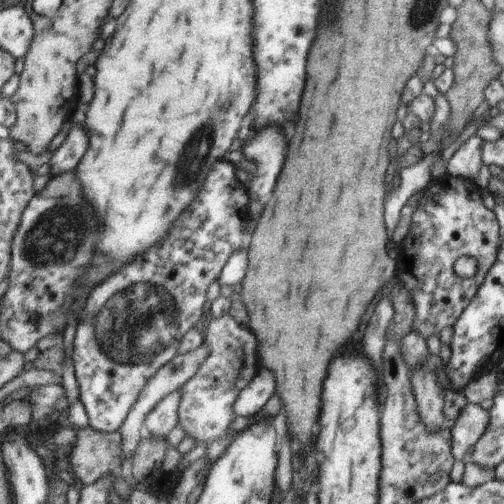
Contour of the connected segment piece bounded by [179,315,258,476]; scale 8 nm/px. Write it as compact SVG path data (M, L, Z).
M226 315L222 318L215 317L210 322L205 340L205 343L211 344L212 354L198 374L183 386L183 403L179 413L186 435L194 437L197 443L208 442L208 476L215 462L227 453L234 439L241 433L235 432L232 436L228 430L236 420L236 401L258 374L258 338L250 328Z

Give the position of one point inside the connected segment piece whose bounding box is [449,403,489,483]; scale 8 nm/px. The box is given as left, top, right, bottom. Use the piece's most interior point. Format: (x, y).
(471, 424)

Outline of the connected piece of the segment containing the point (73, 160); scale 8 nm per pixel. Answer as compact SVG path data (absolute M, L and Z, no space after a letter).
M76 126L54 154L51 176L76 170L82 164L88 150L90 150L90 136L84 126Z

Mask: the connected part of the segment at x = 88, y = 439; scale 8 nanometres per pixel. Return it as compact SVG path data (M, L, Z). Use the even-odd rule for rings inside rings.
M92 426L78 430L72 452L72 470L84 486L95 485L109 472L120 470L123 463L123 434L96 430Z

